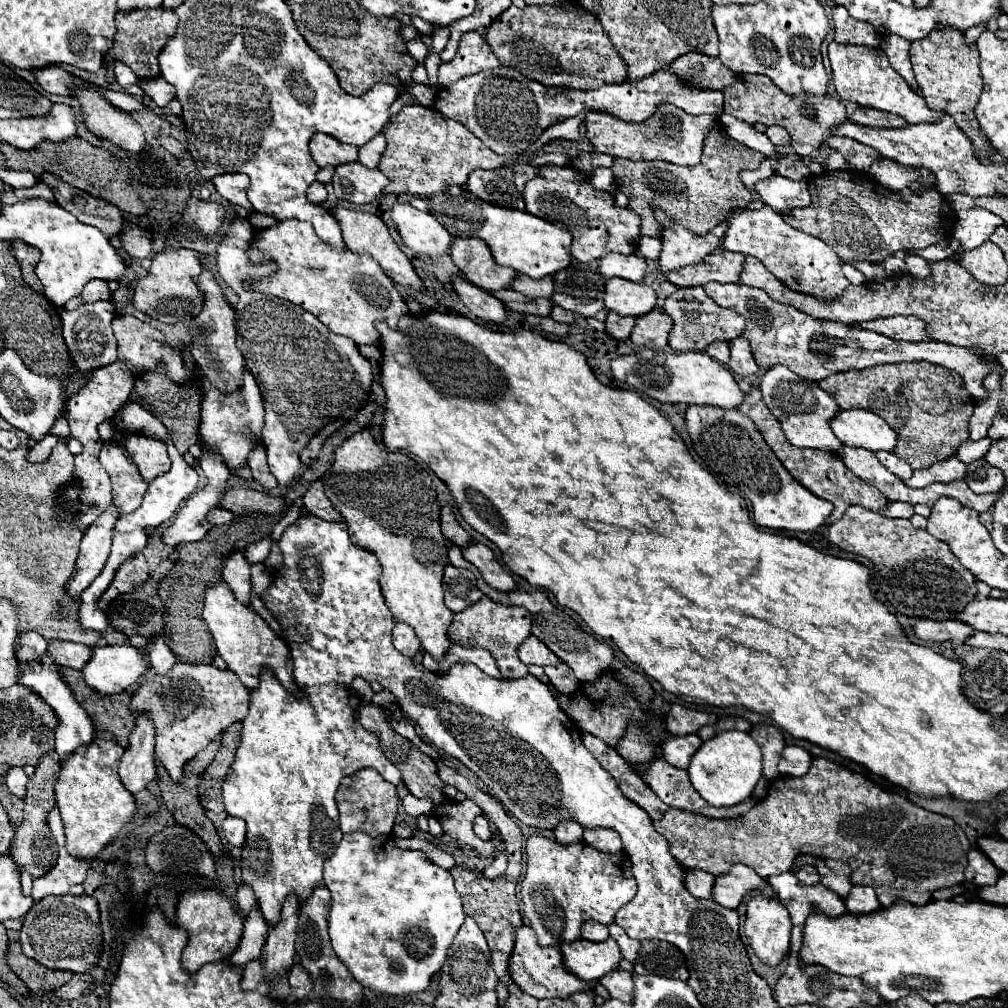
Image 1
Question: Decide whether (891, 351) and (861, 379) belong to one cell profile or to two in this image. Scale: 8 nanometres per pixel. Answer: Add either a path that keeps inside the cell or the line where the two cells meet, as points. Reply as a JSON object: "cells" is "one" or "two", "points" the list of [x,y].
{"cells":"two","points":[[817,382],[823,380],[823,378],[834,376],[839,372],[863,370],[863,368],[883,364],[927,361],[944,367]]}

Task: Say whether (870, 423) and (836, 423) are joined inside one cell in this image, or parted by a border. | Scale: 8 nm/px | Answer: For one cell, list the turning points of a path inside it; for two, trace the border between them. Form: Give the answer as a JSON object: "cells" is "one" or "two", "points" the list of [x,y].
{"cells":"one","points":[[864,429]]}

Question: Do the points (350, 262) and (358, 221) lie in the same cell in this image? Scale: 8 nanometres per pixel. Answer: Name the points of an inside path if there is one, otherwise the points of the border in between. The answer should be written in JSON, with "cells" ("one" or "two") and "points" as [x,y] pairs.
{"cells":"two","points":[[346,249],[355,251],[357,254],[371,255],[377,261],[381,270],[396,285]]}

